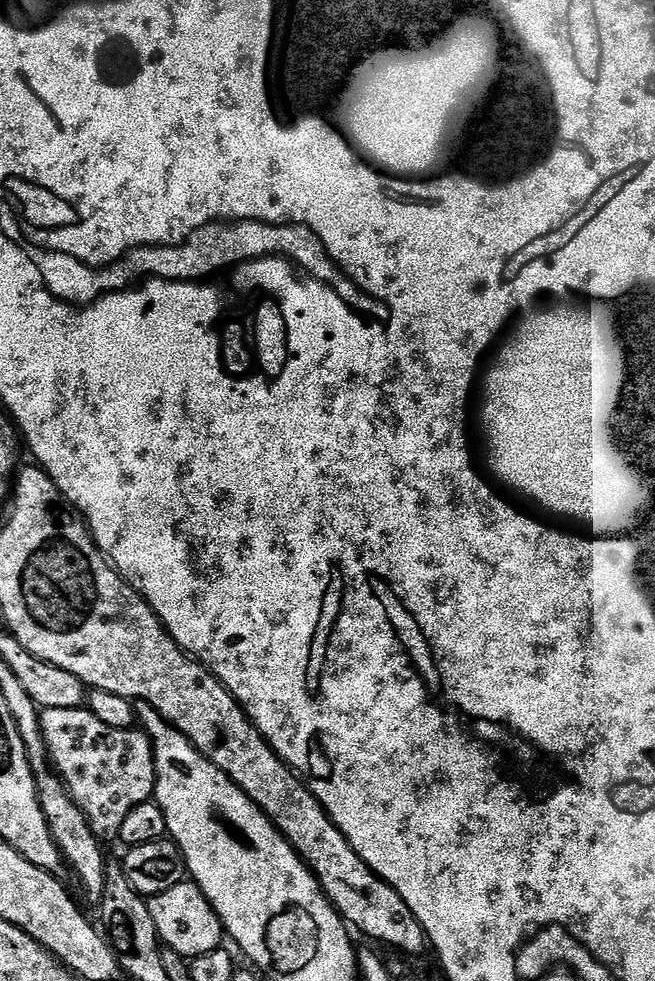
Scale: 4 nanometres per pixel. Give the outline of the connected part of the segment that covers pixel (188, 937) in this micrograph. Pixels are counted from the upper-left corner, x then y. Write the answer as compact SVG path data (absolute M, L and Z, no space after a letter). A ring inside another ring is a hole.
M185 878L178 886L170 886L170 890L162 890L162 894L147 897L150 915L154 917L154 926L158 926L163 947L173 948L185 958L195 958L202 954L210 954L215 948L225 943L224 924L218 918L214 906L202 894L202 890L191 879Z

